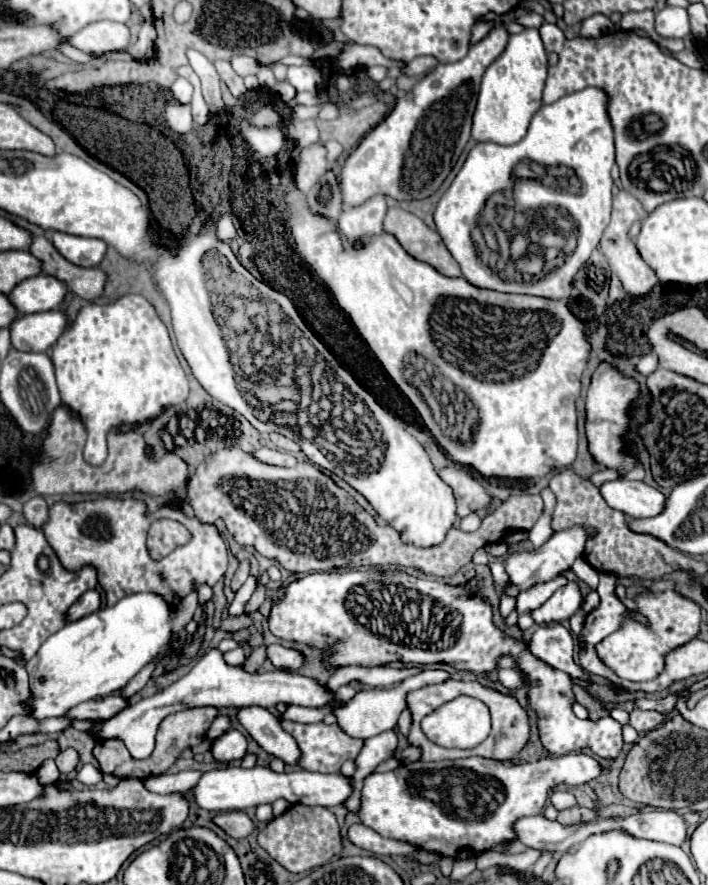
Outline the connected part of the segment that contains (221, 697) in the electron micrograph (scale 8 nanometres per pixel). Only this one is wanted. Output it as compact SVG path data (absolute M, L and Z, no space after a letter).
M209 649L193 667L191 671L169 685L167 689L161 689L159 693L145 697L137 703L129 703L125 711L119 711L113 719L109 721L75 721L73 727L81 729L85 733L97 733L101 739L121 739L125 741L129 753L135 759L147 759L155 747L155 733L157 725L171 713L183 711L187 707L203 707L211 705L217 709L227 709L227 707L275 707L277 703L287 703L287 705L303 705L303 707L323 707L333 701L333 693L329 693L323 685L319 685L313 679L307 679L303 675L295 675L289 671L271 671L271 673L247 673L241 667L231 667L223 661L223 655L219 649Z

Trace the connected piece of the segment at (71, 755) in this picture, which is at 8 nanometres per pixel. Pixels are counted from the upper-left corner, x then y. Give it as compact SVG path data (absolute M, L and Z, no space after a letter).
M65 749L65 751L61 751L61 753L55 757L55 765L57 765L57 769L59 769L63 775L73 773L77 761L79 761L79 757L77 757L75 749Z

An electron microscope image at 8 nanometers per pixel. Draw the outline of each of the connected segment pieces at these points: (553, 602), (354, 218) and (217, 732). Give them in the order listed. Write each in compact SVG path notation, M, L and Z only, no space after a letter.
M573 581L561 587L545 605L535 609L533 619L535 623L559 623L569 619L577 609L581 609L581 603L583 603L581 589Z
M375 195L361 207L347 207L339 217L339 229L349 241L363 241L357 237L369 237L383 231L383 219L387 213L387 203L383 195Z
M219 715L219 717L211 723L207 735L209 735L209 739L217 739L217 737L221 737L223 733L227 733L229 727L231 727L231 717L229 717L229 715Z

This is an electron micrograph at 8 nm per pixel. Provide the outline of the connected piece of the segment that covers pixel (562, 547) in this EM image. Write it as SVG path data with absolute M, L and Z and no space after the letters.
M571 527L571 529L565 529L565 531L557 531L557 533L555 533L541 549L537 549L537 551L519 549L519 551L515 551L515 553L509 553L509 555L507 555L507 561L505 561L505 569L507 569L507 573L509 573L511 587L507 587L507 589L503 589L503 591L505 591L507 595L517 597L519 591L529 589L529 587L535 585L535 583L549 581L549 579L557 577L561 571L569 569L579 555L583 555L585 539L587 539L589 535L593 535L593 533L587 531L587 529Z

